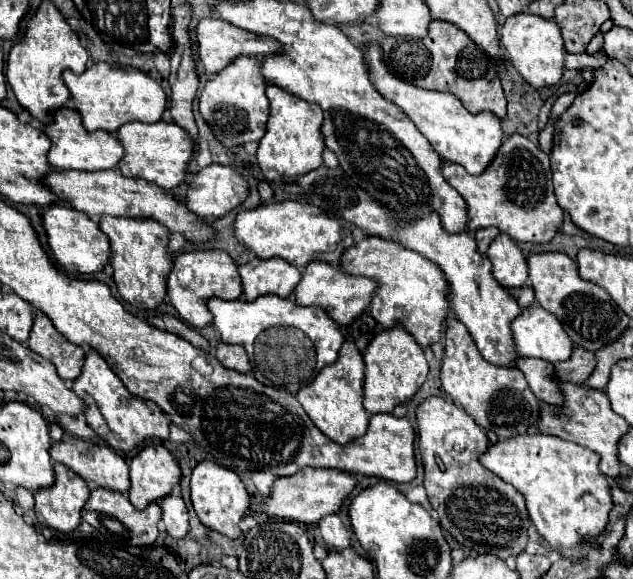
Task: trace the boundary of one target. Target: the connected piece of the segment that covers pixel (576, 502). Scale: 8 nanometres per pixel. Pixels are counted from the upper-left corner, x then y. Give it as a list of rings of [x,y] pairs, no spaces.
[[[516,434],[506,440],[498,440],[496,444],[488,446],[486,452],[478,456],[478,462],[500,476],[504,482],[512,484],[526,500],[528,514],[536,524],[538,534],[548,542],[552,548],[568,548],[580,542],[586,536],[598,536],[604,532],[608,522],[608,512],[612,510],[610,504],[610,482],[598,470],[598,454],[576,444],[570,440],[562,440],[550,434]]]

